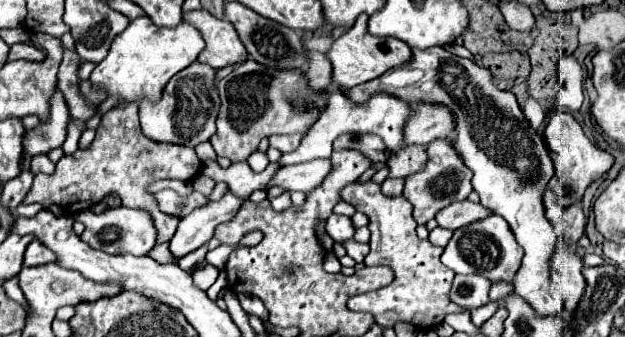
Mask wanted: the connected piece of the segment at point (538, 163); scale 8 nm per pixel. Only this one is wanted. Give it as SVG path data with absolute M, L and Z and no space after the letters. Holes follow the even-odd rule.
M431 47L431 49L413 49L413 69L421 69L423 77L417 85L405 89L405 91L389 91L385 85L381 85L379 79L367 81L361 89L361 85L343 89L339 87L353 103L363 105L369 97L375 93L381 93L383 89L395 97L399 97L405 103L441 103L447 109L451 109L455 117L455 129L453 129L453 147L463 157L463 163L473 171L471 185L481 197L481 203L487 209L493 209L493 213L505 217L509 223L515 241L523 247L523 265L515 275L513 291L535 309L537 317L553 317L563 311L563 297L551 295L551 255L555 253L559 235L555 233L553 225L545 217L543 211L543 189L553 177L553 163L547 153L547 147L537 133L531 137L529 125L523 117L523 111L517 105L517 99L509 91L501 91L493 83L493 75L489 69L479 67L477 63L469 59L461 59L457 55L451 55L443 47ZM471 129L477 129L483 139L473 139L469 133Z

